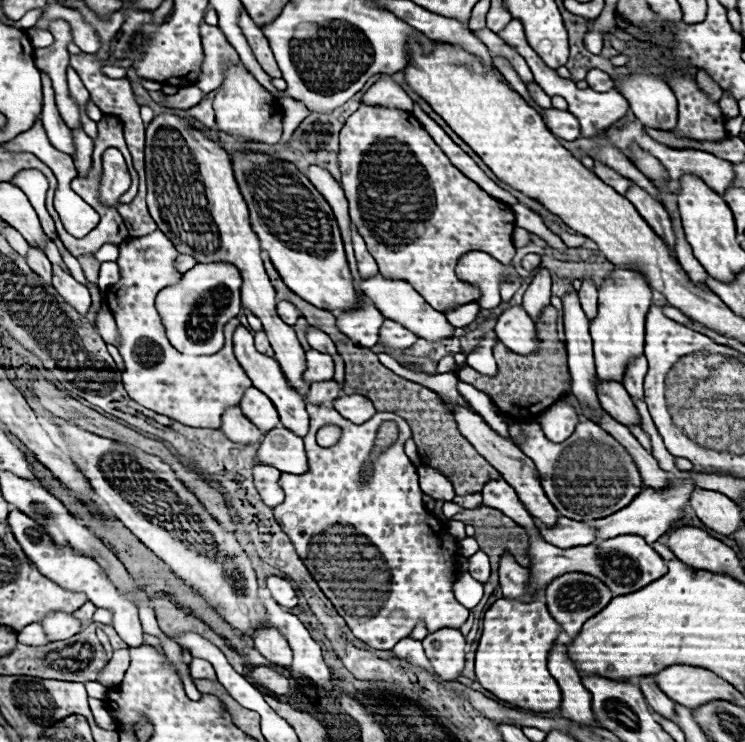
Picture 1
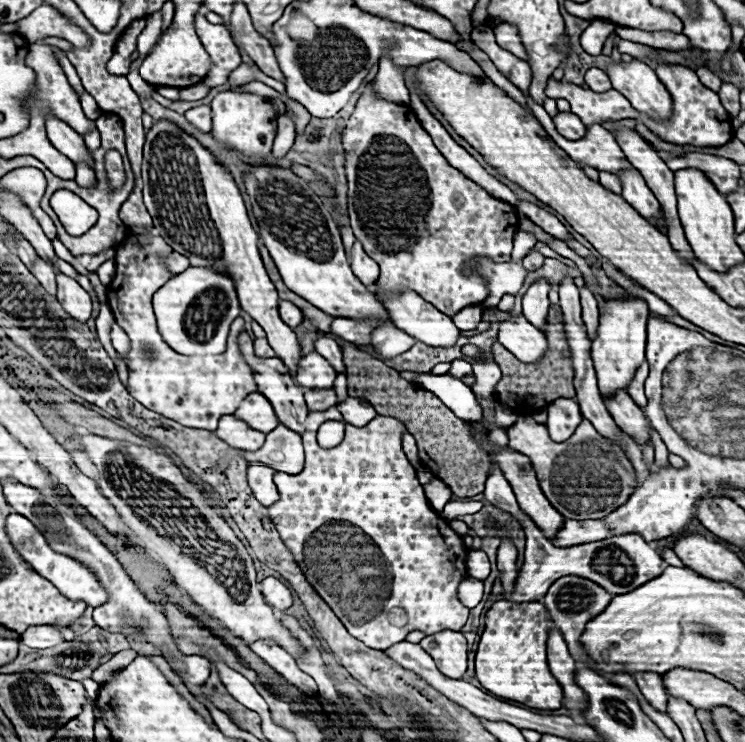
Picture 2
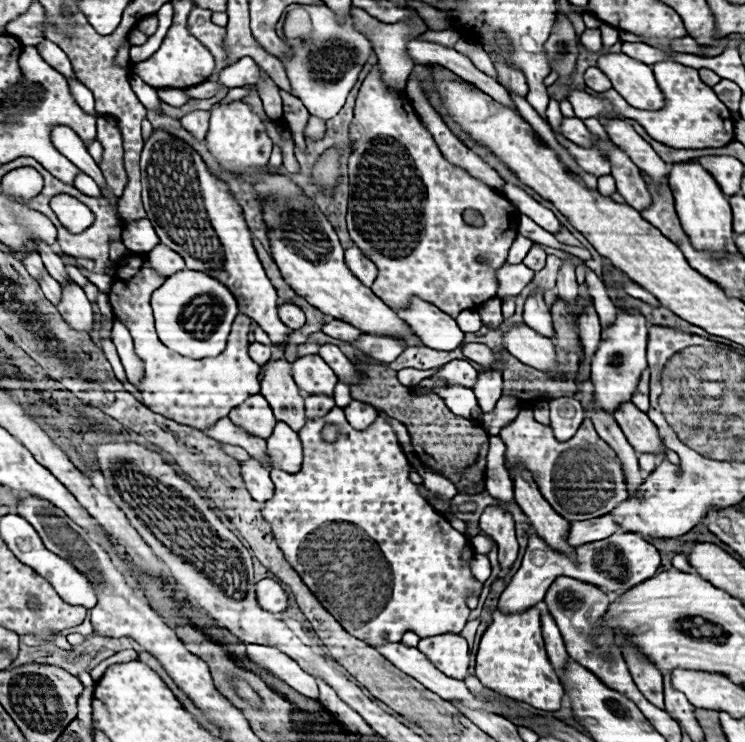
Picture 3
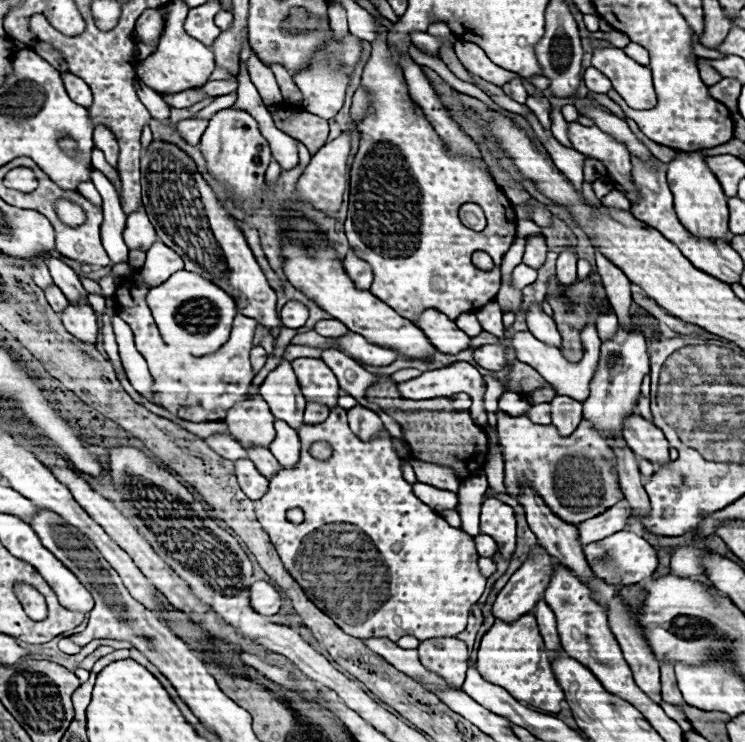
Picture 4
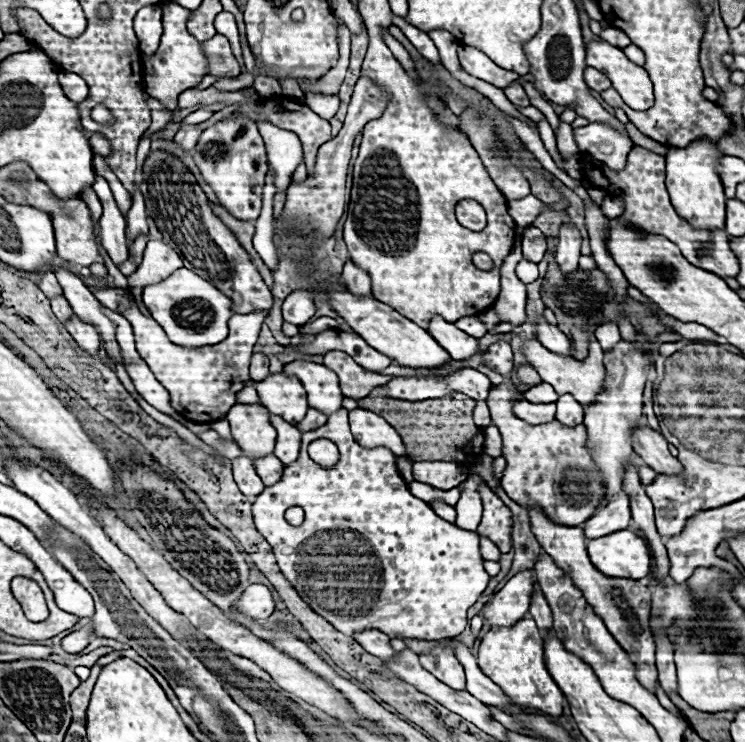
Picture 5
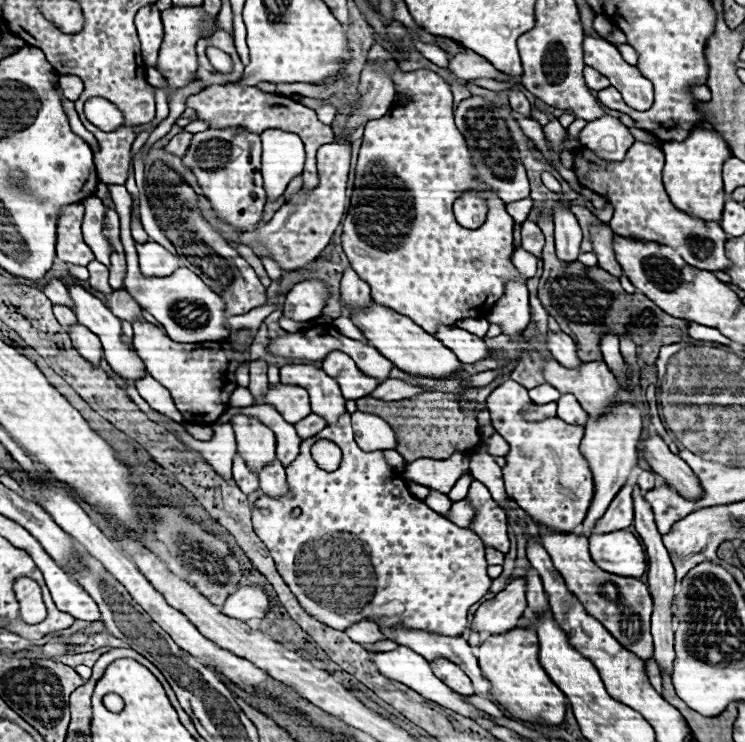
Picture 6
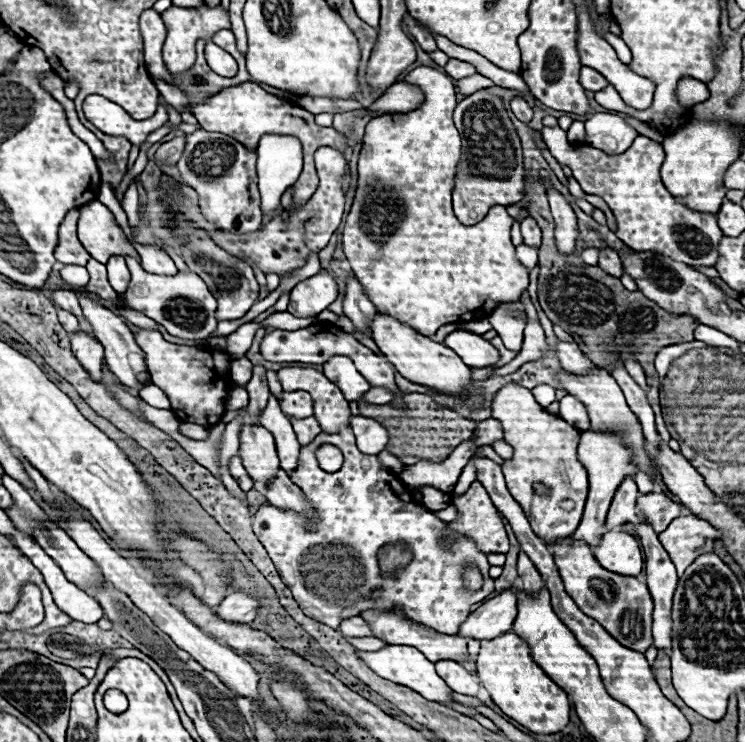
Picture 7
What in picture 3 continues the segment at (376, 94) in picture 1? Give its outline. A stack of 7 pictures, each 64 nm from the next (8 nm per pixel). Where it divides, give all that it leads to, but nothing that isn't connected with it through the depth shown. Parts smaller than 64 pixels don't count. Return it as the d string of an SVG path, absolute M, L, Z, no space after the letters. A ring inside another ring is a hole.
M352 6L352 8L350 8L350 14L352 14L352 24L354 24L354 28L360 30L360 32L373 43L378 64L380 64L380 70L384 72L384 74L382 74L382 76L384 76L384 82L386 82L390 88L394 88L394 90L398 90L398 92L404 94L406 78L408 78L408 74L410 74L412 68L414 68L412 58L408 58L408 54L406 53L406 46L410 38L424 34L424 32L428 30L426 24L422 22L422 18L416 16L416 14L412 14L408 22L385 24L371 17L368 12L360 10L358 6Z

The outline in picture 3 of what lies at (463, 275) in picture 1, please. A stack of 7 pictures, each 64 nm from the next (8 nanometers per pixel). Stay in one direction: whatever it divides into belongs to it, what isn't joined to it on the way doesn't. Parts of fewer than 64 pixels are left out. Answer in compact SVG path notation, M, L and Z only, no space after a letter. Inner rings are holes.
M504 264L500 270L498 270L498 298L504 298L504 296L518 296L522 292L522 288L532 282L534 278L534 272L528 270L524 264Z

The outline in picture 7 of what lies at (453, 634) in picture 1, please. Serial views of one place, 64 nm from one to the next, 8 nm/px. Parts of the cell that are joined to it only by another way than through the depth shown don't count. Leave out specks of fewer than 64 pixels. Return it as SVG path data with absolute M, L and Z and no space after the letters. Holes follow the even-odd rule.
M440 660L436 662L436 672L440 674L440 678L444 678L444 682L448 684L450 690L464 694L464 696L478 696L480 692L480 684L478 680L468 674L468 670L464 666L460 666L454 660Z

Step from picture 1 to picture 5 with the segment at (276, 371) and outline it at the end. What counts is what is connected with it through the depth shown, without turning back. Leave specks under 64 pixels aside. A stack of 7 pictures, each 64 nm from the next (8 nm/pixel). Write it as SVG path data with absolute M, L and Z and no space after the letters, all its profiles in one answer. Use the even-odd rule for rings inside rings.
M282 372L276 374L276 376L270 374L256 388L258 388L260 402L272 414L278 414L280 418L284 418L286 422L290 422L294 426L308 412L308 406L306 406L308 402L306 402L304 388L300 386L300 382L296 378L288 378Z

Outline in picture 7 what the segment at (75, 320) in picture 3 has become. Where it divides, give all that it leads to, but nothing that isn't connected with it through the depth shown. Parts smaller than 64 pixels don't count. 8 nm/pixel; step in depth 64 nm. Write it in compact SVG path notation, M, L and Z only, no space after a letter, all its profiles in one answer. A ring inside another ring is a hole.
M78 332L78 334L70 336L70 344L72 344L72 352L78 358L78 362L84 364L84 370L88 370L88 374L92 378L100 380L102 378L100 366L102 366L102 358L104 358L100 342L90 338L84 332Z

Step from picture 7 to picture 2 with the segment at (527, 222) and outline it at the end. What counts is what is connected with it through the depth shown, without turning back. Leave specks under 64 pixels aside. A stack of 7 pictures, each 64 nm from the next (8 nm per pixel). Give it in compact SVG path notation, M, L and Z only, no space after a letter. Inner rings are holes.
M532 250L532 252L522 260L522 264L524 264L526 270L538 270L538 268L542 268L542 264L544 264L544 256L542 256L540 252Z

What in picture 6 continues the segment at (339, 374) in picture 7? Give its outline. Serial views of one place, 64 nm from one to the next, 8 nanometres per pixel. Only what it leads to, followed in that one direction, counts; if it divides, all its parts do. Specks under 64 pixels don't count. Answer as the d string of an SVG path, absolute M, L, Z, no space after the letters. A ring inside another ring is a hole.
M332 352L328 354L328 358L324 358L324 372L328 372L330 378L334 378L342 390L342 396L346 400L358 400L368 396L380 382L376 382L370 376L364 376L356 364L352 362L352 358L348 358L342 352Z

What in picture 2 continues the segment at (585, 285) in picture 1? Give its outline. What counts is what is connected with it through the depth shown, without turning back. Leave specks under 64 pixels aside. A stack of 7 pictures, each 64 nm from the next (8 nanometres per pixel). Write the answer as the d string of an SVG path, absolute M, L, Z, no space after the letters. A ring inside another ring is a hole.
M584 286L580 290L580 298L582 298L582 320L588 332L588 338L594 340L596 338L596 330L598 330L598 306L596 306L596 298L594 294Z

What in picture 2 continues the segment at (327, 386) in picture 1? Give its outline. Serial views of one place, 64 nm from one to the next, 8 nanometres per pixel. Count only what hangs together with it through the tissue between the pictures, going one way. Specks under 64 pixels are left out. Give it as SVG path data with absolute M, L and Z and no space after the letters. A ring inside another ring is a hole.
M308 390L306 404L308 404L308 410L316 410L316 412L328 410L338 404L336 392L334 390Z

